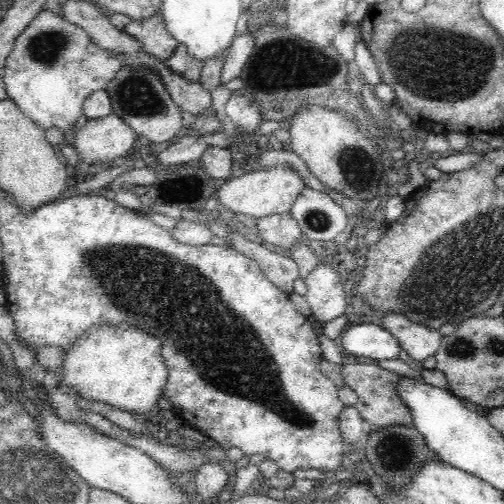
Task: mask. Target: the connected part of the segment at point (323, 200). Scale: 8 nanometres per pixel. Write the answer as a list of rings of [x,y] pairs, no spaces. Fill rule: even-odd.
[[[304,187],[301,192],[289,212],[298,223],[305,240],[327,243],[344,232],[348,215],[343,206],[334,203],[322,191]]]

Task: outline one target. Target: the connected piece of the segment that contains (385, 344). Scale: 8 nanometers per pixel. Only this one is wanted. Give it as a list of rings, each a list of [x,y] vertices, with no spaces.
[[[372,323],[351,326],[342,336],[342,351],[349,360],[390,360],[404,358],[400,343],[388,330]]]

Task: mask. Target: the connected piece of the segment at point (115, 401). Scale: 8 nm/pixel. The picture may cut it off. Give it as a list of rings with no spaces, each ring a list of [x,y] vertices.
[[[96,324],[65,352],[59,384],[73,388],[86,400],[109,404],[126,412],[154,412],[168,378],[158,338],[127,324]]]

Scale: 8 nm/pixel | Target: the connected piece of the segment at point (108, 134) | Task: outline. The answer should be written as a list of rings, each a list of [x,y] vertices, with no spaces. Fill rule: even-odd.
[[[114,113],[98,120],[87,120],[73,137],[73,147],[84,165],[112,163],[118,156],[128,156],[138,142],[134,129]]]

